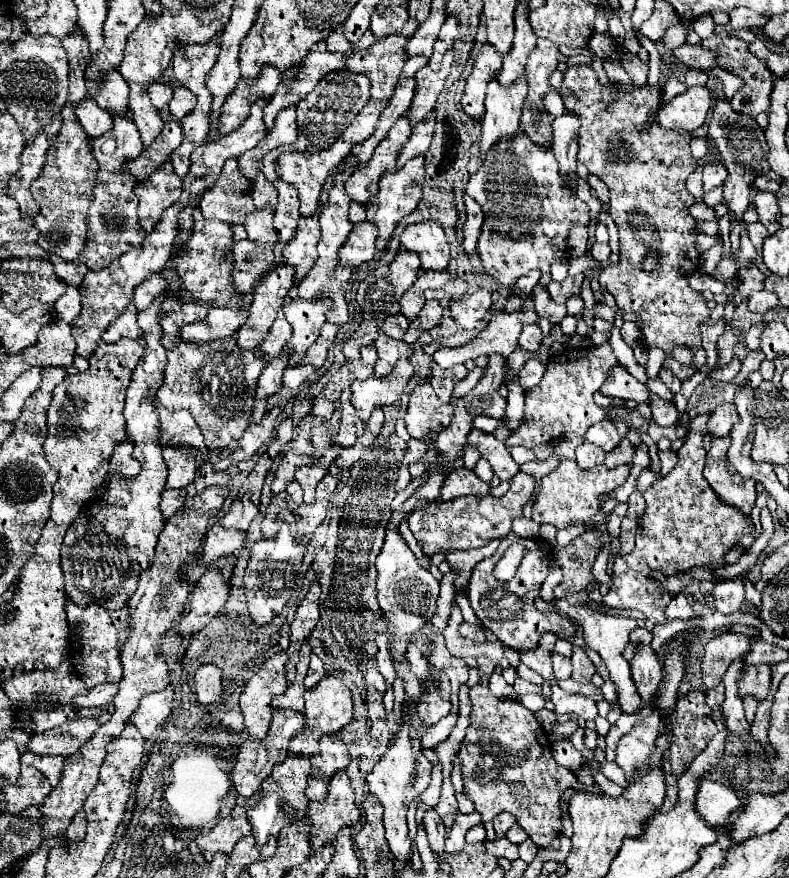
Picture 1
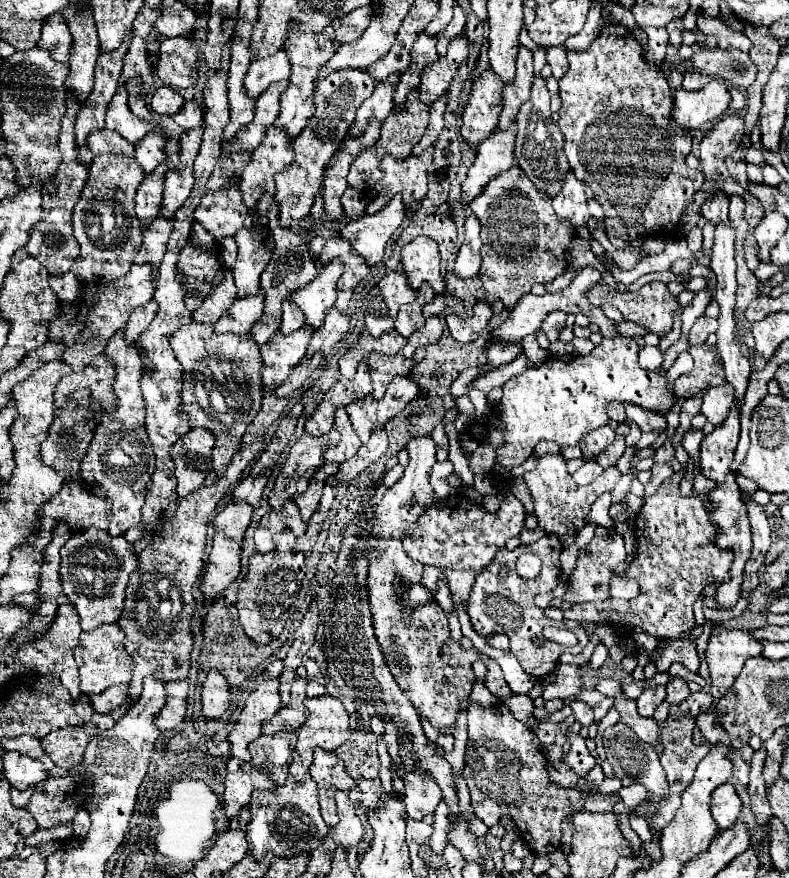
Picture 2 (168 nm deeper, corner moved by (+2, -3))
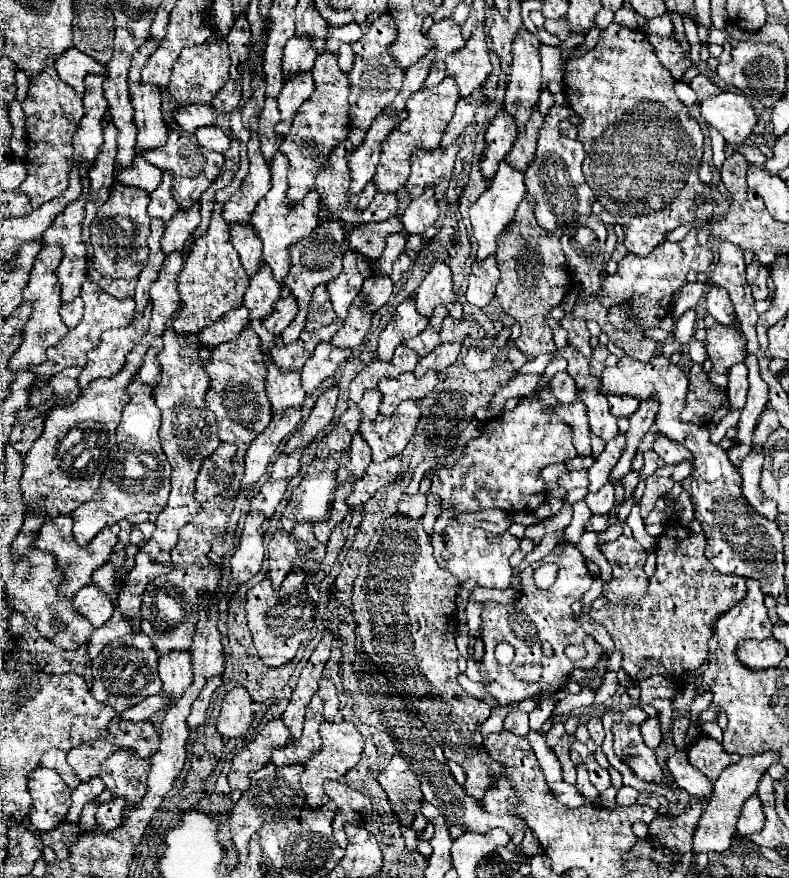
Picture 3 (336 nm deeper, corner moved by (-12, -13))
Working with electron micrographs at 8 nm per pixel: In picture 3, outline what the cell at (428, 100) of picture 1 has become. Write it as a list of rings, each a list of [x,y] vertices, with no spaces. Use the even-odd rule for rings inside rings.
[[[465,52],[451,54],[447,60],[447,74],[455,74],[459,96],[469,96],[475,88],[481,88],[491,74],[491,62],[489,58],[481,60],[481,56]]]

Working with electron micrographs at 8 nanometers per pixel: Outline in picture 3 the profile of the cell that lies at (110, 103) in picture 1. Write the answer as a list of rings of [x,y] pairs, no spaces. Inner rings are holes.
[[[171,130],[169,132],[169,140],[163,148],[159,150],[149,150],[141,154],[147,162],[151,162],[153,166],[157,166],[161,172],[171,172],[173,174],[173,186],[171,186],[171,196],[173,200],[179,204],[179,208],[187,210],[191,208],[195,202],[199,202],[201,194],[215,182],[215,178],[219,176],[219,172],[223,172],[223,154],[217,152],[209,152],[203,146],[199,146],[195,140]]]

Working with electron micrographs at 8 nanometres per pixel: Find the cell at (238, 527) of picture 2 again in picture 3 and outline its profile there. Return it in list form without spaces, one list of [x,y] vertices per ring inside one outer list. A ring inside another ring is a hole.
[[[287,480],[265,482],[259,490],[259,494],[251,500],[251,512],[263,512],[267,518],[271,518],[277,504],[281,502],[285,490],[287,490]]]

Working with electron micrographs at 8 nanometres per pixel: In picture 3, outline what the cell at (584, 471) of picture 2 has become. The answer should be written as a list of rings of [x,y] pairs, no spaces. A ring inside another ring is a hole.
[[[607,482],[599,492],[589,492],[589,494],[587,494],[587,498],[585,498],[585,502],[587,502],[587,506],[591,508],[591,512],[593,512],[593,514],[599,514],[599,516],[609,514],[609,512],[611,512],[611,508],[615,506],[613,484],[609,484],[609,482]]]

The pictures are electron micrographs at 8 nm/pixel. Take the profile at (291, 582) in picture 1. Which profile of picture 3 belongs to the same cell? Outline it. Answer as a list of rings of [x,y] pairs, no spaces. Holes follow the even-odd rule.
[[[301,570],[287,574],[279,590],[273,590],[269,580],[259,582],[247,592],[245,604],[257,654],[259,658],[263,658],[263,664],[269,664],[273,668],[289,664],[297,656],[297,650],[301,650],[301,646],[305,646],[309,640],[315,640],[315,628],[331,626],[331,620],[335,616],[341,616],[347,608],[347,594],[333,594],[333,590],[317,588]]]

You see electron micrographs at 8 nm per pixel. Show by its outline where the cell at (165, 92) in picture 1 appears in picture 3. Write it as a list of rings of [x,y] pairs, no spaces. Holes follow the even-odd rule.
[[[191,104],[191,106],[183,106],[183,108],[177,108],[175,112],[175,118],[177,118],[177,124],[193,134],[197,128],[201,126],[213,126],[215,120],[217,120],[217,112],[211,110],[207,104]]]

